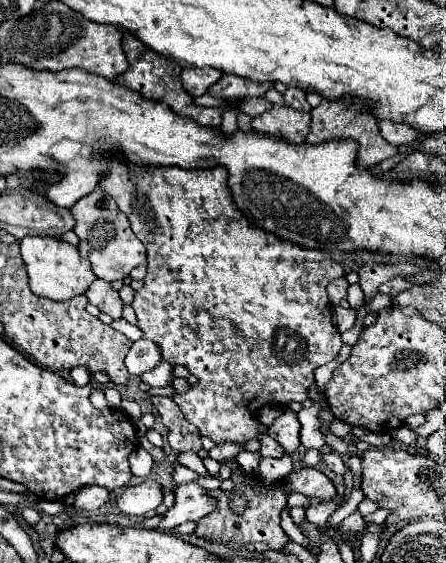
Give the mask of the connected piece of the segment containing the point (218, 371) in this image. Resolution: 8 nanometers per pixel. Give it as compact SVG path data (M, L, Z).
M100 150L100 158L110 162L110 170L100 178L98 188L108 192L118 208L128 216L134 234L144 242L148 250L148 274L144 278L144 288L140 288L134 296L132 308L136 310L138 316L138 326L144 332L144 338L158 342L164 354L164 360L170 362L172 366L182 364L198 378L198 384L192 386L186 394L174 394L172 400L182 408L186 420L194 424L200 434L212 438L214 442L240 442L244 444L248 438L258 438L262 432L266 432L266 426L262 426L256 420L256 412L262 406L288 406L292 400L304 402L308 398L308 388L314 384L314 370L338 354L342 348L342 338L338 328L332 324L332 304L326 294L326 286L330 280L344 276L344 270L338 262L334 262L324 250L314 250L314 248L302 248L294 242L280 240L276 234L270 234L266 230L258 230L254 224L250 224L248 218L244 218L244 212L240 212L232 200L232 192L228 188L228 170L224 166L214 166L210 170L184 170L178 166L136 166L128 164L124 156L118 158L114 150Z

